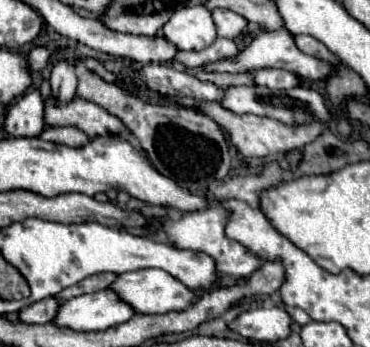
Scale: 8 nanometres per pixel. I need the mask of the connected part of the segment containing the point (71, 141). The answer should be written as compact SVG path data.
M51 126L41 134L41 138L67 146L83 146L85 142L89 142L89 136L73 126Z

